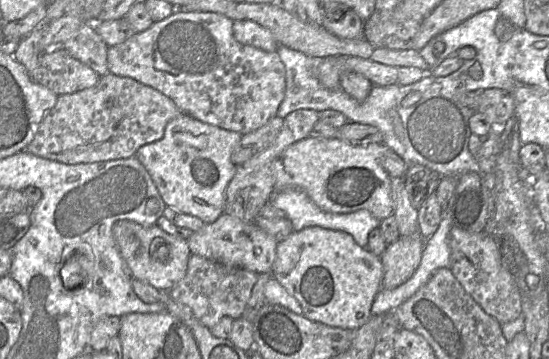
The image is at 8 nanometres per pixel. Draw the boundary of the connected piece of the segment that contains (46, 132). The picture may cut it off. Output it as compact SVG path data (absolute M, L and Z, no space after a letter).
M108 72L91 88L58 95L56 104L42 118L26 151L64 164L125 159L135 156L140 147L160 140L164 135L167 123L180 114L181 111L176 104L158 90L132 78Z

